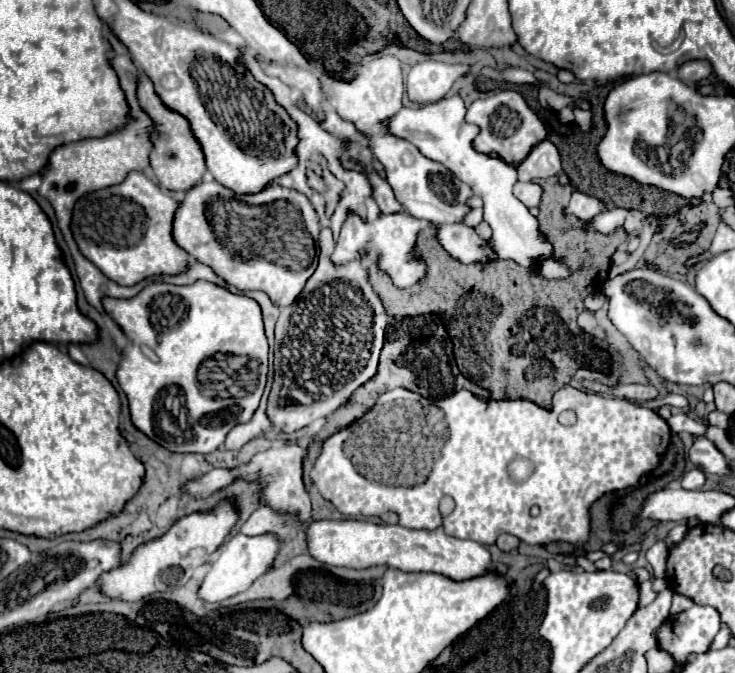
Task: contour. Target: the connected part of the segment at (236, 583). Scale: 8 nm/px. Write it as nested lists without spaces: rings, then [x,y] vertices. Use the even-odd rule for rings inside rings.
[[[236,534],[218,550],[214,560],[210,562],[210,570],[200,586],[200,598],[206,602],[222,602],[226,598],[244,592],[256,578],[260,578],[266,570],[272,568],[280,546],[282,542],[276,538],[276,534],[260,534],[260,536]]]

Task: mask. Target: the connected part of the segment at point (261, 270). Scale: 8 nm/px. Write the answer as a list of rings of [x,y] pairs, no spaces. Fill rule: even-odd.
[[[216,180],[198,182],[178,204],[176,218],[172,222],[172,238],[182,250],[186,250],[198,262],[210,266],[226,284],[238,288],[240,292],[262,290],[280,308],[290,306],[302,292],[310,274],[314,274],[318,266],[318,232],[320,222],[310,200],[292,188],[278,184],[268,184],[256,194],[236,194]]]

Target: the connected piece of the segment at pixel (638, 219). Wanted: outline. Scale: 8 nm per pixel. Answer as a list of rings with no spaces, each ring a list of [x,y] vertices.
[[[630,210],[624,222],[624,230],[630,238],[638,238],[642,234],[642,224],[644,224],[644,214],[640,210]]]

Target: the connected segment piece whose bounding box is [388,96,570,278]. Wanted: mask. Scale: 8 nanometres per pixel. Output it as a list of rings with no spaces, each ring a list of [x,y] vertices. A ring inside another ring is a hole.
[[[460,96],[442,98],[432,104],[422,104],[416,108],[402,108],[388,120],[388,132],[396,138],[412,142],[426,158],[444,164],[456,178],[466,182],[472,188],[474,196],[480,196],[484,202],[484,220],[492,228],[492,238],[488,246],[496,252],[498,258],[510,258],[526,268],[540,264],[540,274],[546,278],[566,278],[570,268],[552,258],[552,246],[546,242],[544,234],[538,228],[538,220],[528,212],[528,208],[514,198],[512,186],[516,184],[516,168],[506,164],[500,158],[480,154],[472,148],[472,140],[478,134],[474,124],[464,120],[466,104]]]

